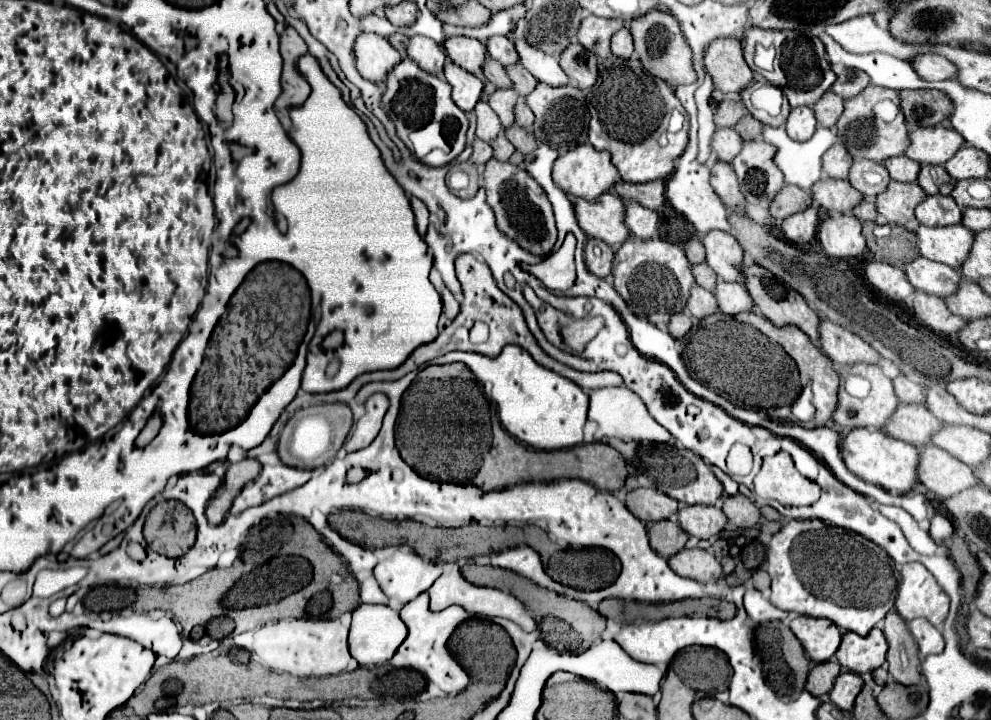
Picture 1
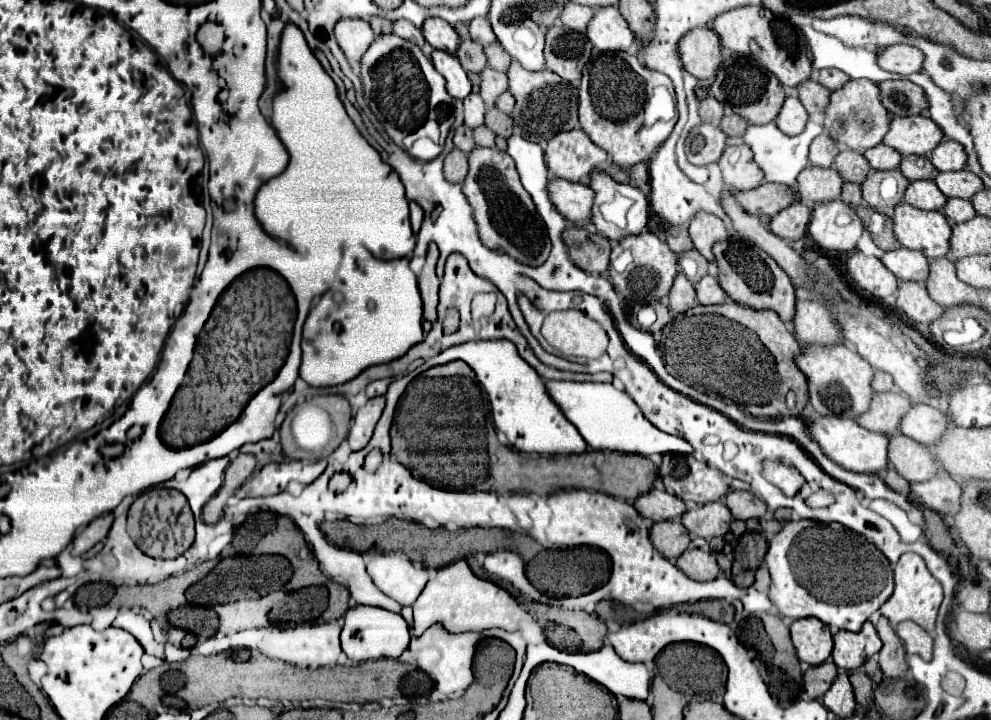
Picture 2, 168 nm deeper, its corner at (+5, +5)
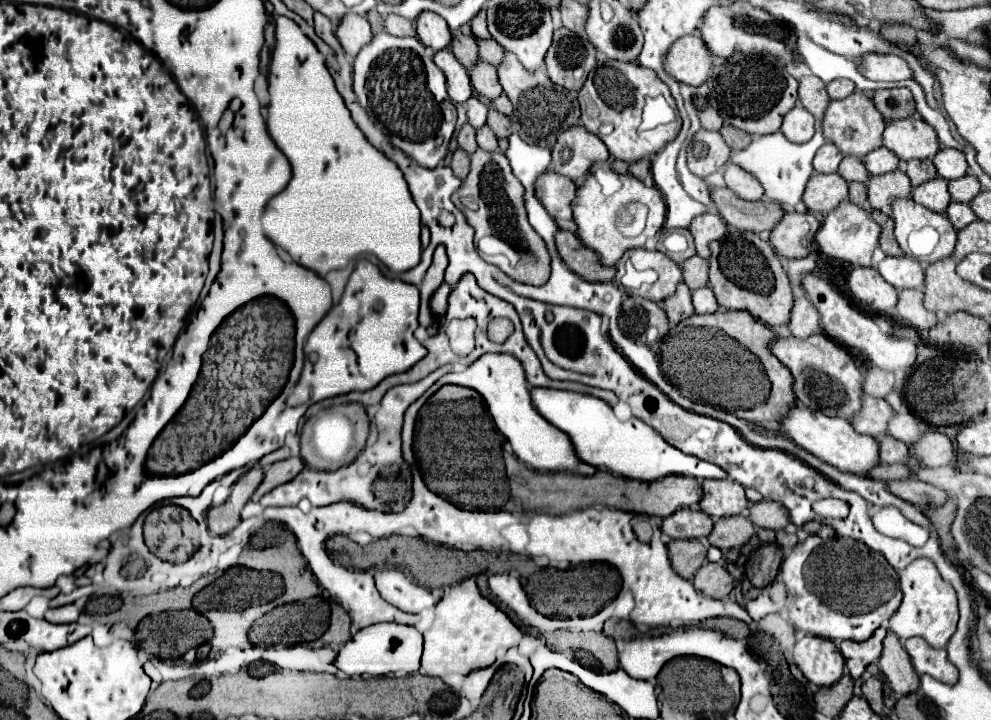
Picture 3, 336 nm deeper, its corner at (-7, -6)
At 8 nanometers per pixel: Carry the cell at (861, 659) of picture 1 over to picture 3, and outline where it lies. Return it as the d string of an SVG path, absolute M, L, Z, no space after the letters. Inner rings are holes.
M876 628L876 632L864 642L844 640L840 644L840 652L846 658L846 668L854 680L862 676L862 672L866 670L868 664L872 664L880 658L884 636L886 636L886 628Z

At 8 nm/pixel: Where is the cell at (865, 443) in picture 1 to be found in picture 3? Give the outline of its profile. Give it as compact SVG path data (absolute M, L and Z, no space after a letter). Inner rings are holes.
M792 408L780 420L780 430L786 434L794 444L804 448L806 452L814 454L816 458L832 464L834 468L850 474L868 474L874 464L878 464L878 442L872 436L858 434L848 420L830 418L822 412L808 410L808 408Z

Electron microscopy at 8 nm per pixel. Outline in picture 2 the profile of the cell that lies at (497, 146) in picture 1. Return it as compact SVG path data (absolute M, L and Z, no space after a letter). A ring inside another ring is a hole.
M482 125L482 127L478 127L478 129L474 131L474 141L476 141L476 145L480 145L480 147L496 147L494 139L496 139L496 135L494 135L486 125Z

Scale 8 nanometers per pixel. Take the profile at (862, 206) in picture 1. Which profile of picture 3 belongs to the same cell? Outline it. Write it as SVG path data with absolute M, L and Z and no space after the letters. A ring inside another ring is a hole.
M852 182L848 188L850 188L850 200L852 200L854 204L864 206L864 204L866 204L866 184Z

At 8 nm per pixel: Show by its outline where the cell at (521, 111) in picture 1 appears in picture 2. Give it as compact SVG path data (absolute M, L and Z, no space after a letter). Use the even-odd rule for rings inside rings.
M506 91L506 93L502 93L500 97L498 97L498 101L496 101L496 107L500 109L500 111L504 111L504 113L512 113L512 109L514 109L514 105L516 105L516 101L514 101L514 97Z

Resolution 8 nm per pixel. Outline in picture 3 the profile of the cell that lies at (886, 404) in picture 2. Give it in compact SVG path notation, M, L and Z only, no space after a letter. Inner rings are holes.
M868 394L862 396L862 408L856 416L852 416L850 424L858 434L868 434L880 438L886 434L886 424L892 418L892 408L884 398L872 398Z

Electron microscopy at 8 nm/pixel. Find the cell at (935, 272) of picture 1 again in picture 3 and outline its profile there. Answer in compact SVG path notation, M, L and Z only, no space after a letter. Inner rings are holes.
M886 256L878 264L878 272L888 284L892 284L898 290L924 288L924 268L918 260L912 260L908 256L900 256L900 258Z

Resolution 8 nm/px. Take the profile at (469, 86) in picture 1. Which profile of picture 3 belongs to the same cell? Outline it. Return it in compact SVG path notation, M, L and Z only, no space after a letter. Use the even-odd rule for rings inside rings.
M448 48L434 54L434 64L444 72L446 76L446 88L452 102L466 102L472 96L470 78L466 74L466 68L452 56Z

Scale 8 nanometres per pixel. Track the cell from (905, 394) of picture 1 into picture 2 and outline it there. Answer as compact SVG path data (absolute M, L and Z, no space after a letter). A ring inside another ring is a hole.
M876 371L876 377L872 381L872 387L874 387L874 391L892 391L894 389L892 375L888 375L884 371Z

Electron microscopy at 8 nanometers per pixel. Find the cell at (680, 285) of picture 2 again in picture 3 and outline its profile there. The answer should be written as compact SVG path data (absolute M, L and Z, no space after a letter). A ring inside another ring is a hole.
M684 282L678 284L674 296L670 296L668 300L664 300L662 306L664 306L664 312L668 316L670 328L674 328L680 320L684 320L684 318L688 318L688 316L694 314L692 300L690 300L690 288Z

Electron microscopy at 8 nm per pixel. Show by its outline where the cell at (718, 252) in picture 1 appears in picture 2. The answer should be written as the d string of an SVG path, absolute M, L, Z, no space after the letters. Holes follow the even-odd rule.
M698 213L692 223L690 223L690 237L694 241L694 247L710 261L714 263L712 257L712 245L716 241L726 241L728 239L728 231L726 225L722 223L722 219L712 217L710 213Z

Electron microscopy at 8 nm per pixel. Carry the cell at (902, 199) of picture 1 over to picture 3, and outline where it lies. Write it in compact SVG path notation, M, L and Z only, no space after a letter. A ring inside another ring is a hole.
M892 170L880 176L870 176L866 186L868 186L868 202L876 210L890 206L894 198L910 196L912 192L910 180L902 170Z

